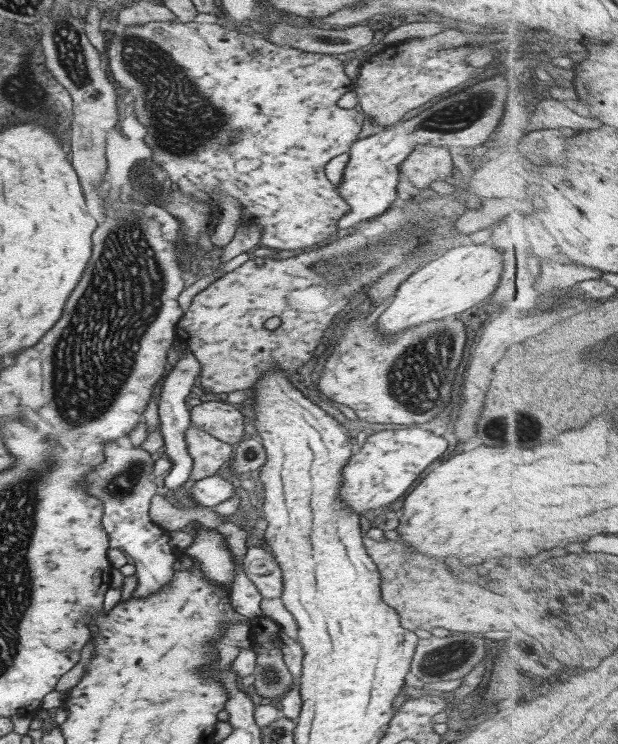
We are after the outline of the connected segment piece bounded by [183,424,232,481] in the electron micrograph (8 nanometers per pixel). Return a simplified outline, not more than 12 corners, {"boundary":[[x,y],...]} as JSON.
{"boundary":[[190,424],[183,433],[190,478],[221,470],[231,446]]}

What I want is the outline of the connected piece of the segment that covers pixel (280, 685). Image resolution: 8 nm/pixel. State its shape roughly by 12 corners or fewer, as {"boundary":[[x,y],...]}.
{"boundary":[[277,648],[255,657],[255,694],[280,700],[293,678]]}

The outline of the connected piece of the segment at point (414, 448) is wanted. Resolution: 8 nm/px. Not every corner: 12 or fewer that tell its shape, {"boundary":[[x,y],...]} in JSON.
{"boundary":[[418,426],[371,433],[342,468],[337,502],[387,508],[443,454]]}

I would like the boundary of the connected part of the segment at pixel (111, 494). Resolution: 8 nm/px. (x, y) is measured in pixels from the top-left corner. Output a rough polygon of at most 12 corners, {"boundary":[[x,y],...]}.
{"boundary":[[103,446],[87,494],[110,548],[133,560],[148,596],[173,578],[168,531],[150,521],[161,458]]}

